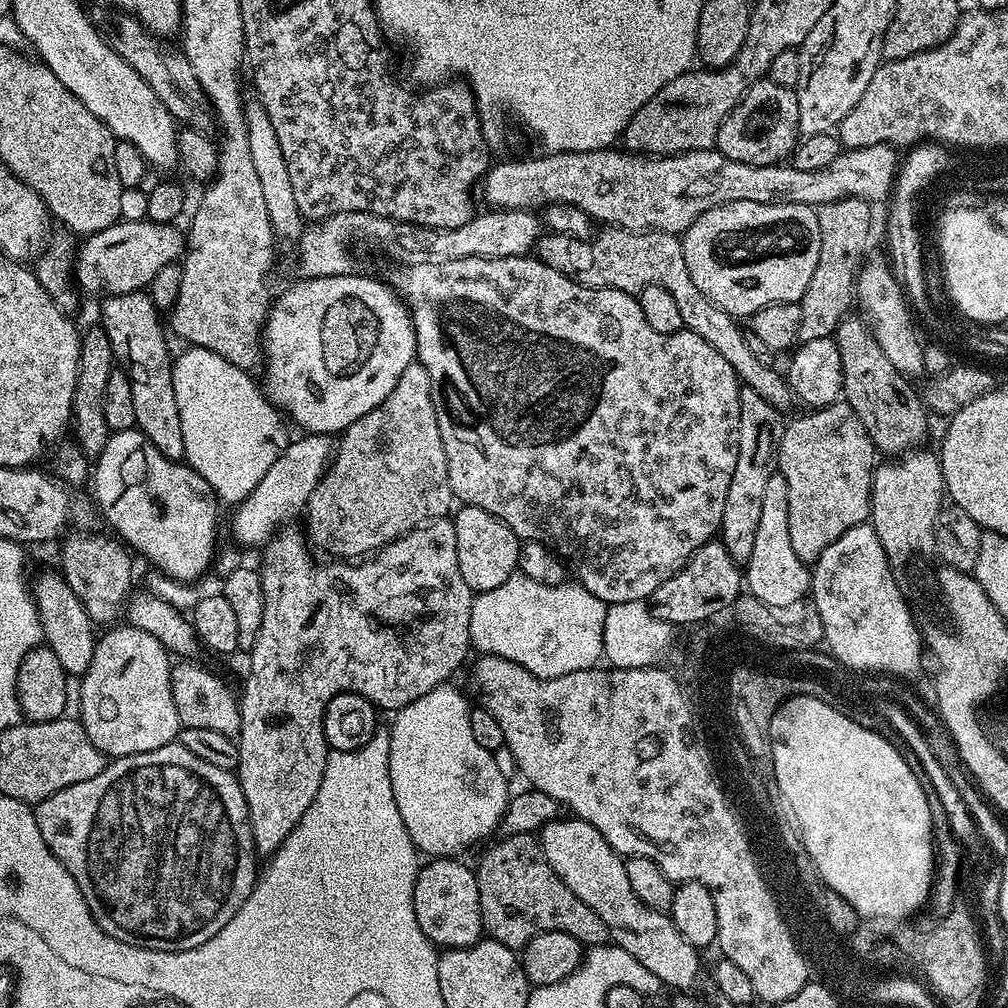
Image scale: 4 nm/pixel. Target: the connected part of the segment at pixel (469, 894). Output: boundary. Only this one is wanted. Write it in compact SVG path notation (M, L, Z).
M460 858L429 859L414 882L414 914L418 914L418 926L422 926L422 934L426 934L432 945L444 950L477 944L485 935L476 873L462 861Z

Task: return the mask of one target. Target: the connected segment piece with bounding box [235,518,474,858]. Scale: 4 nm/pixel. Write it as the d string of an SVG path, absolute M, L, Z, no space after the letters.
M441 518L429 520L427 524L407 532L392 544L380 549L371 558L363 562L328 562L332 564L316 564L313 549L306 539L305 533L296 526L281 528L267 544L263 545L264 557L258 563L258 571L262 578L262 630L258 630L258 638L254 642L252 651L247 657L248 677L244 680L244 693L239 693L240 701L240 761L235 775L242 786L242 794L246 798L248 817L252 827L252 837L256 843L257 853L261 857L271 857L286 842L290 830L298 826L302 814L310 810L314 802L314 794L318 794L318 786L322 786L322 774L326 770L326 757L330 751L324 742L324 711L326 706L338 694L353 692L366 698L377 709L392 708L399 710L414 698L422 698L422 694L430 694L440 684L449 683L452 675L464 664L464 659L470 653L470 606L474 595L470 586L466 586L466 578L462 578L462 570L458 570L458 546L451 519Z

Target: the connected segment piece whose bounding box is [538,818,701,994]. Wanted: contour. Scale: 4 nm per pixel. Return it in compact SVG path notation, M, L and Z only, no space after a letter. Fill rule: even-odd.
M575 818L564 819L550 821L538 833L546 862L550 862L554 874L558 874L558 878L562 878L562 882L566 882L566 886L570 886L570 890L574 890L574 894L578 894L578 898L582 898L582 902L586 902L586 906L590 906L590 910L594 910L594 914L602 918L602 922L606 922L611 943L626 950L626 954L634 954L634 958L638 958L638 962L642 962L642 966L646 966L646 970L650 970L650 974L654 974L654 978L658 978L665 989L677 988L677 993L691 993L695 989L692 987L700 980L701 953L693 944L686 942L682 934L678 934L678 926L674 926L668 912L659 912L646 906L646 902L642 902L638 894L630 890L630 878L626 878L624 860L612 849L610 842L606 842L606 838L598 834L593 824Z

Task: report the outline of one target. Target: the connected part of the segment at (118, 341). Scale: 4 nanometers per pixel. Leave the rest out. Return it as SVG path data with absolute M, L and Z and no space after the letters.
M143 291L107 296L101 303L100 324L110 340L112 357L121 371L130 378L137 431L154 442L154 446L158 446L166 458L183 461L182 426L171 372L172 353L168 350L165 327L163 330L158 318L159 309L153 306L152 300Z

